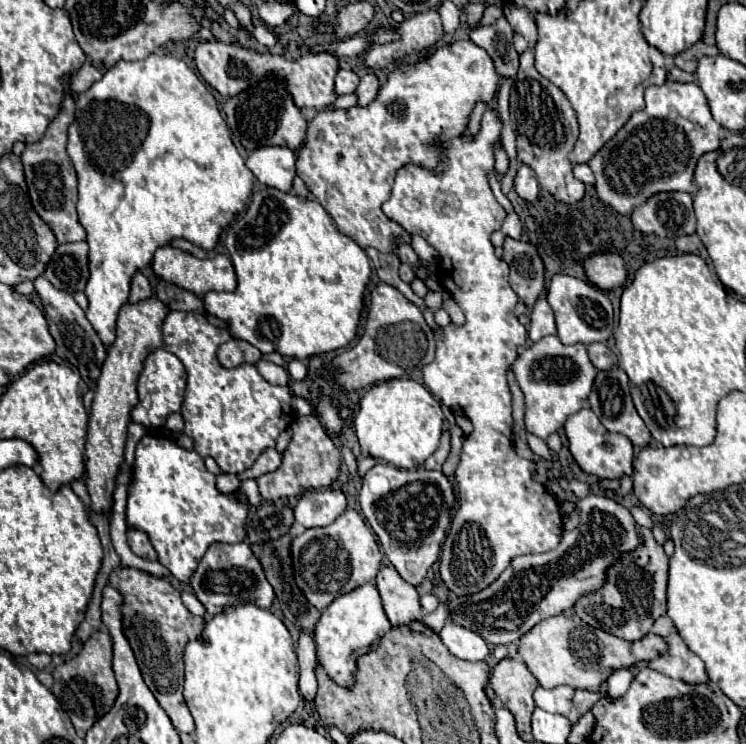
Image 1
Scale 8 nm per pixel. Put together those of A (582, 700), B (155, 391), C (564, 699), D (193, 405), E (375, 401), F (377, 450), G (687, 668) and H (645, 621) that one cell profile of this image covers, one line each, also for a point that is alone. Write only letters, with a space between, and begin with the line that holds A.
A
B
C
D
E F
G
H

